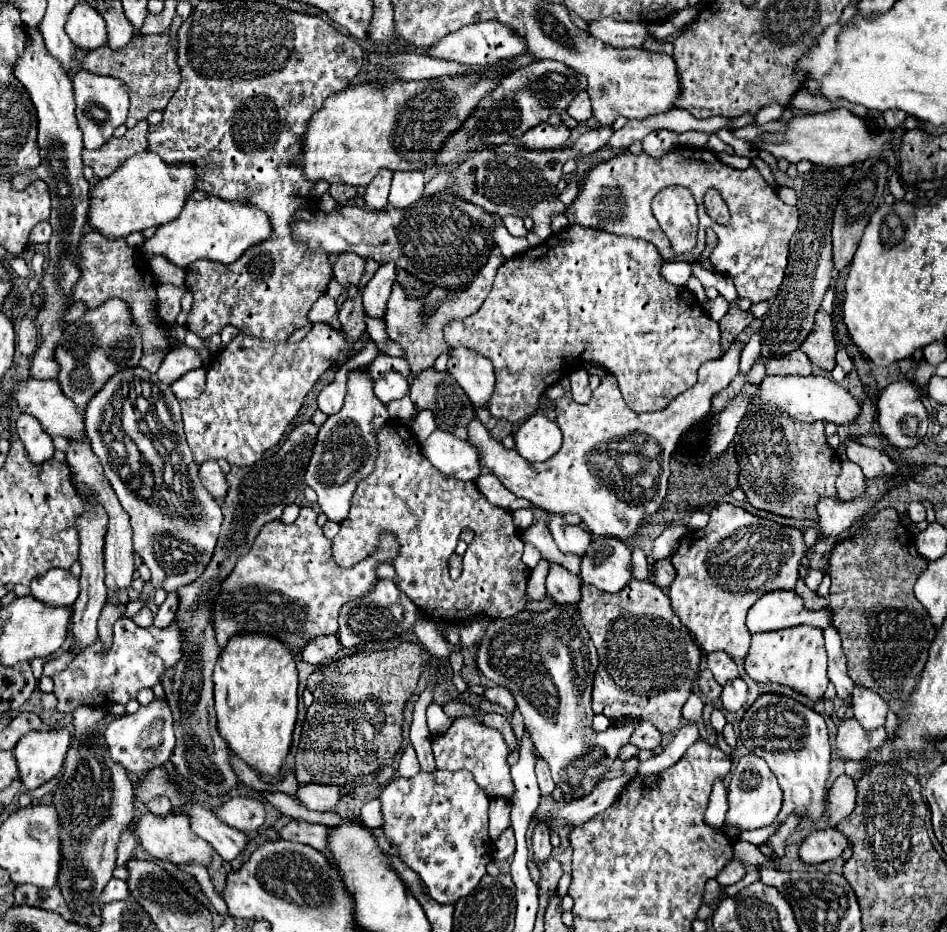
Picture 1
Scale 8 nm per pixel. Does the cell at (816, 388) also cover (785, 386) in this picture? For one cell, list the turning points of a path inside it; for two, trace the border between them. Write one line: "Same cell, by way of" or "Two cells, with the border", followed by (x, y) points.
Same cell, by way of (800, 390)

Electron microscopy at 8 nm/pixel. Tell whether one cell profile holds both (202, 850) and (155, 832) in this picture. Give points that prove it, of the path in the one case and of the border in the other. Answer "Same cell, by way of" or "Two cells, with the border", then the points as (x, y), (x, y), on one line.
Same cell, by way of (178, 843)

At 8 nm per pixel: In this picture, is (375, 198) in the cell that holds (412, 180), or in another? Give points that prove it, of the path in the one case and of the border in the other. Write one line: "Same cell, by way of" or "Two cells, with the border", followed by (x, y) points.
Two cells, with the border (390, 205), (388, 197), (393, 172)

